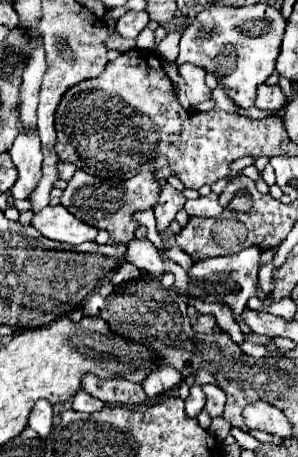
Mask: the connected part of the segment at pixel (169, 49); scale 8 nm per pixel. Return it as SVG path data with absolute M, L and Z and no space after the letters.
M169 31L165 35L165 39L155 47L155 51L159 53L161 59L165 59L167 63L175 63L177 59L177 51L179 51L179 31Z

